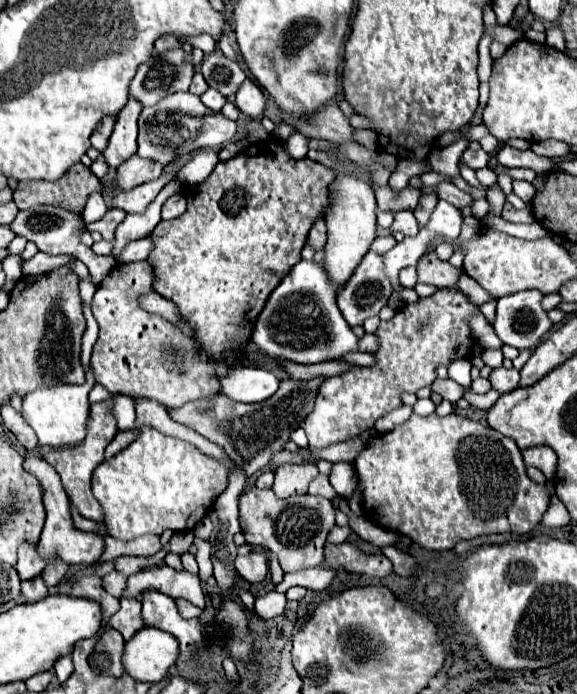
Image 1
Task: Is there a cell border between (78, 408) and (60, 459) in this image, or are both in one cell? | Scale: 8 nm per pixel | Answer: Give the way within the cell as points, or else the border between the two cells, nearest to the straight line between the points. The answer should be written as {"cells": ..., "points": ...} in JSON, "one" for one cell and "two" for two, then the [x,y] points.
{"cells":"two","points":[[51,449],[74,447],[75,445],[80,445],[86,439],[87,423],[89,422],[91,405]]}

